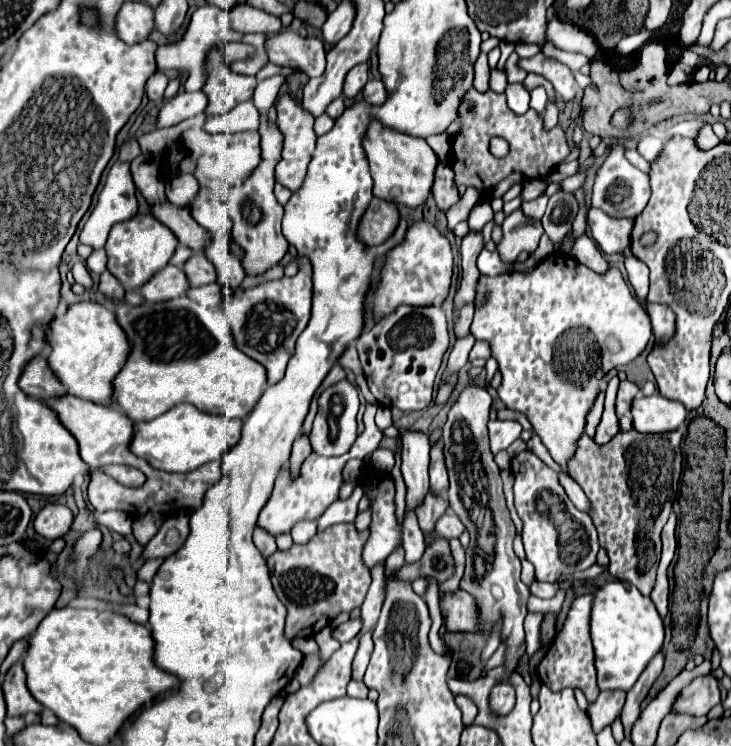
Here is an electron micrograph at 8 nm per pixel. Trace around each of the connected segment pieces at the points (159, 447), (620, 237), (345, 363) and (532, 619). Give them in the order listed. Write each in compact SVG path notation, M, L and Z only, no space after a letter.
M176 404L162 416L136 422L134 436L130 442L130 452L144 458L150 466L164 472L190 472L210 460L220 460L240 440L242 420L226 418L218 414L206 414L190 404Z
M590 208L588 212L590 236L604 254L622 252L630 244L632 226L632 220L610 220L610 216L598 212L596 208Z
M350 344L350 346L346 348L343 355L339 358L338 363L344 368L352 370L356 375L364 374L360 364L359 356L356 354L356 347L354 344Z
M528 612L524 618L524 632L526 632L526 654L528 658L542 648L540 644L540 624L544 614L542 612Z

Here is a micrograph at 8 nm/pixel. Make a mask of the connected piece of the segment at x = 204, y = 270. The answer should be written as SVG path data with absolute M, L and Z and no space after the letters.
M196 252L196 254L182 266L182 272L186 274L190 288L198 288L198 286L216 282L216 280L214 280L212 264L210 264L210 260L206 260L206 256L202 256L202 252Z

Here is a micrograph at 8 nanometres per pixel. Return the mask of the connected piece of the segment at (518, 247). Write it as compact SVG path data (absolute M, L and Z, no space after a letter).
M522 210L506 216L502 224L502 240L498 244L498 254L504 264L512 264L520 252L534 252L538 248L538 240L544 234L540 222L530 222Z

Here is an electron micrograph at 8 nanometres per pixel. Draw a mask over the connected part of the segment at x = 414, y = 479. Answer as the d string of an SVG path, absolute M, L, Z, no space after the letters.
M400 432L402 464L400 472L406 482L406 512L416 510L428 492L430 444L422 432Z

